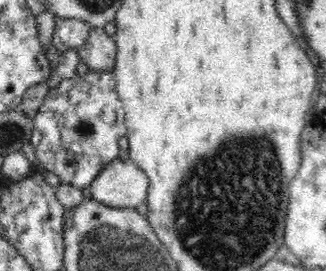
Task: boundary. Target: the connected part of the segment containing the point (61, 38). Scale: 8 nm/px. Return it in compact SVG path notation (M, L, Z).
M59 16L55 18L55 25L52 42L59 54L66 49L75 48L77 50L82 43L85 43L91 28L93 28L84 21Z

